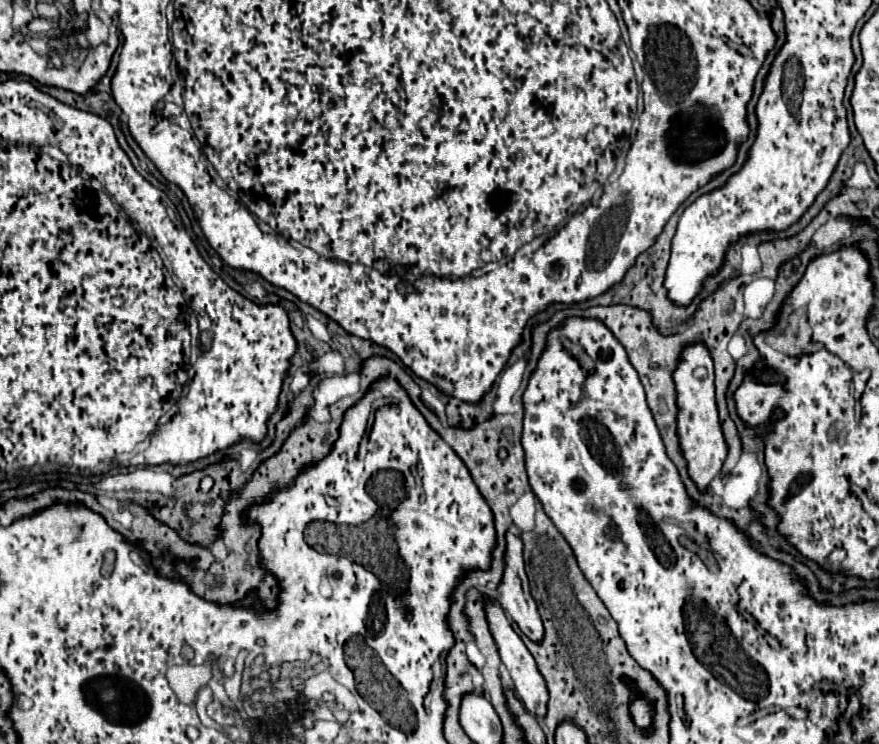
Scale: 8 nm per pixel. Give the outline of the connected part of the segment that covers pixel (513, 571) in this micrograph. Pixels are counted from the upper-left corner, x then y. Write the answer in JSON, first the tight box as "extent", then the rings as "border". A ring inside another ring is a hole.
{"extent":[498,532,544,642],"border":[[[508,532],[506,542],[508,542],[506,556],[504,556],[506,570],[498,586],[500,592],[498,604],[520,626],[522,634],[526,634],[532,642],[540,642],[544,638],[544,626],[536,610],[536,602],[532,600],[530,594],[530,584],[524,570],[524,558],[522,558],[522,540],[512,532]]]}

